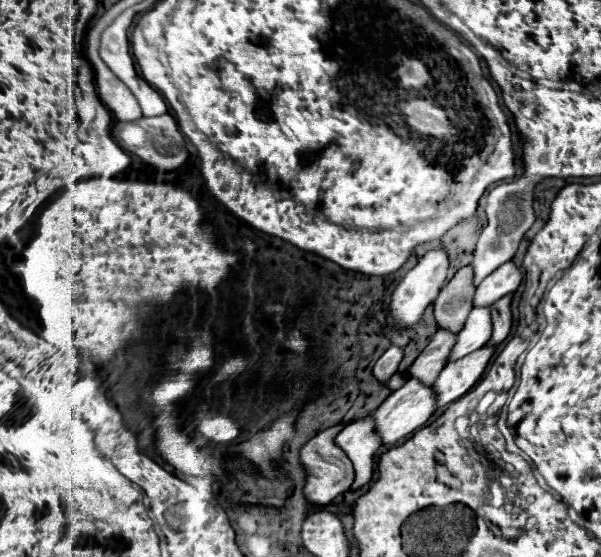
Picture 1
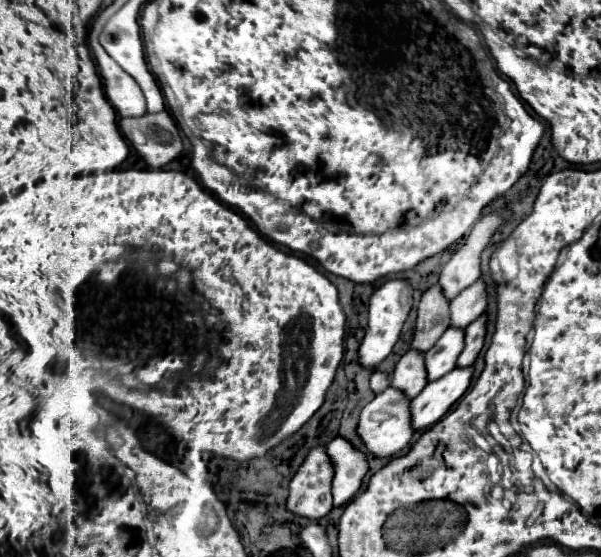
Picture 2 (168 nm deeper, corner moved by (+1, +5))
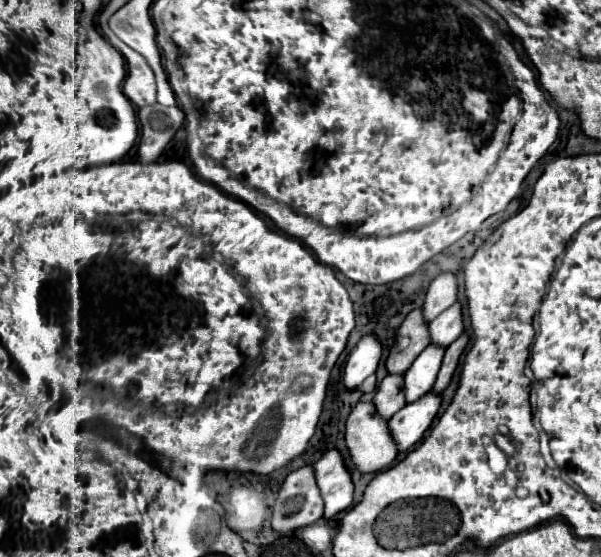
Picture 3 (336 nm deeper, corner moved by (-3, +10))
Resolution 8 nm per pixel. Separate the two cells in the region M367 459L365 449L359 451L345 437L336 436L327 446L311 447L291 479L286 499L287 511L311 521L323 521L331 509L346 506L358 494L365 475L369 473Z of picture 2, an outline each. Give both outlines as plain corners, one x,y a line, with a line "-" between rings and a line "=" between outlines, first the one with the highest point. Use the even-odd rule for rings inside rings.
340,436
334,437
326,447
336,467
332,495
334,507
339,508
358,494
365,475
369,473
368,455
365,449
359,451
351,441
=
315,445
308,450
304,461
301,462
298,470
289,485
289,496
286,499
287,511
294,515
306,517
307,519
323,521
329,511
334,508
332,484
336,467
327,454
325,445

